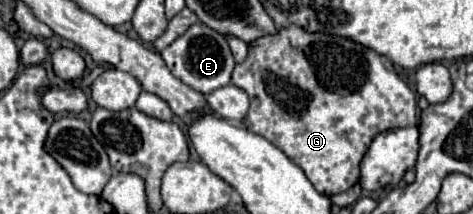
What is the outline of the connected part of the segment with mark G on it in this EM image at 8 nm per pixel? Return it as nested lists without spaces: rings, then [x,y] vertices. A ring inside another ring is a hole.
[[[289,24],[289,26],[279,26],[275,34],[265,34],[261,38],[257,38],[255,42],[249,44],[249,54],[245,58],[245,62],[237,64],[235,70],[233,70],[233,78],[231,82],[239,88],[243,88],[251,100],[251,108],[243,120],[245,128],[263,136],[265,140],[269,140],[273,146],[277,146],[279,150],[285,152],[287,158],[291,158],[297,166],[303,168],[303,172],[307,174],[307,178],[311,180],[311,184],[315,186],[317,192],[321,194],[327,194],[327,196],[333,196],[333,194],[339,194],[339,192],[345,192],[349,190],[353,184],[359,182],[359,176],[361,176],[361,160],[363,156],[367,154],[373,138],[381,132],[387,132],[387,130],[393,130],[393,128],[405,128],[405,126],[415,126],[417,124],[417,100],[415,100],[415,94],[411,92],[411,88],[399,78],[399,74],[395,72],[395,66],[393,62],[387,58],[387,56],[381,56],[377,54],[375,50],[371,48],[365,48],[349,38],[341,38],[341,36],[333,36],[333,34],[323,34],[323,32],[307,32],[305,28],[301,26],[295,26],[295,24]]]

